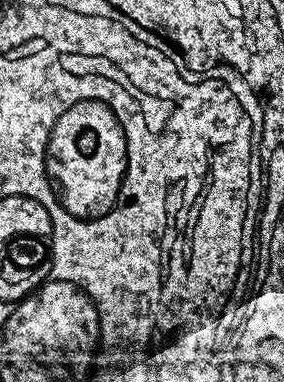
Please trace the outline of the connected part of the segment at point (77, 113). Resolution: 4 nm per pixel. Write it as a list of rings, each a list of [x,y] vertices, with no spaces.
[[[90,97],[89,99],[79,99],[76,103],[71,103],[58,118],[52,122],[52,128],[48,131],[48,140],[44,142],[44,155],[42,157],[42,174],[44,175],[44,187],[46,189],[46,201],[52,205],[52,220],[59,223],[64,219],[76,219],[76,223],[100,223],[100,219],[108,219],[108,215],[116,215],[120,211],[121,205],[126,202],[124,199],[124,186],[133,185],[134,164],[132,163],[132,143],[128,139],[128,127],[124,127],[124,119],[120,119],[120,114],[112,107],[112,103],[101,101]]]

